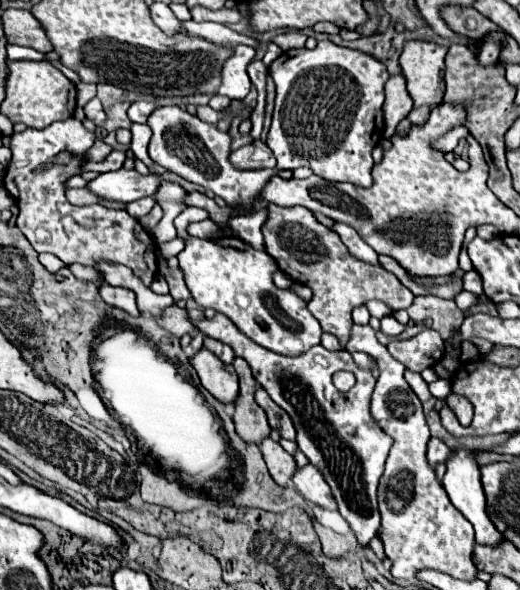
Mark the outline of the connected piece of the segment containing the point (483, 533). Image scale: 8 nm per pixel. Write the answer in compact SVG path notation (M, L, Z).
M454 448L452 454L446 460L446 474L442 478L442 484L450 496L450 502L464 514L464 518L474 526L476 532L476 542L480 544L500 544L504 540L504 536L494 528L494 524L490 522L488 514L486 514L486 498L484 498L484 490L480 484L480 466L476 462L476 454L478 450L468 450L468 448Z

